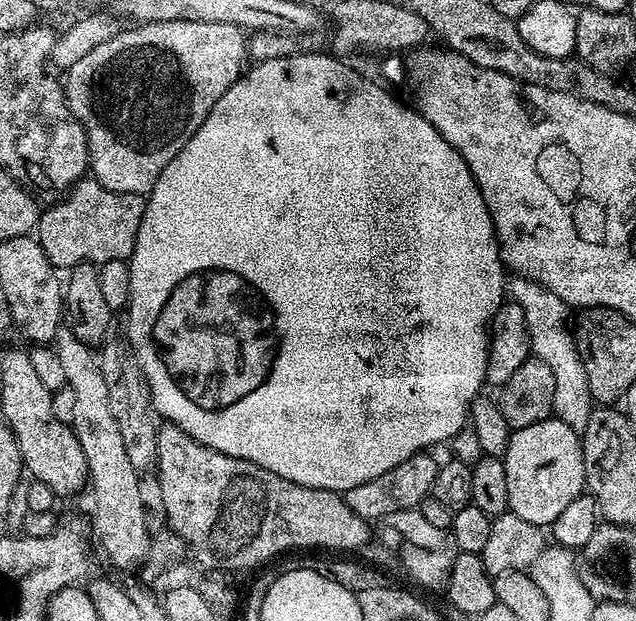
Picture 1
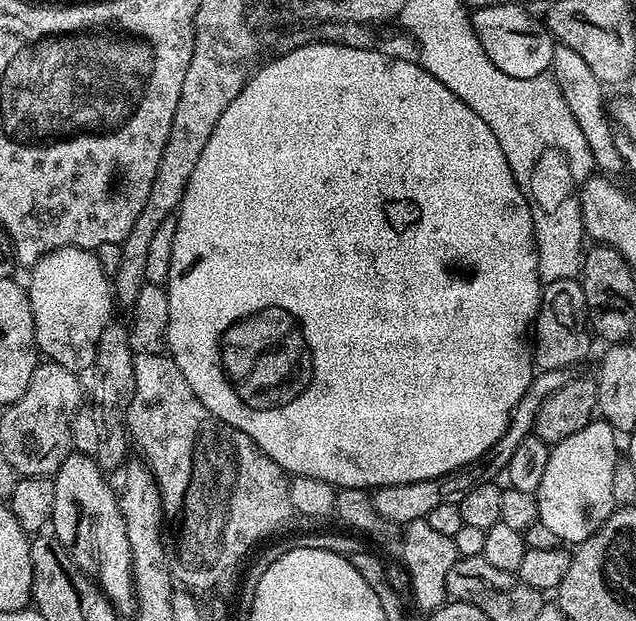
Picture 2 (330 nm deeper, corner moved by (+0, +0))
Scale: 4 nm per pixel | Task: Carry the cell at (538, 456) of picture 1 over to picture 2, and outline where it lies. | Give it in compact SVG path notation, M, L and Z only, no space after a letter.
M594 418L589 424L582 426L582 430L578 430L578 434L570 434L570 438L562 438L562 442L551 445L548 461L546 462L546 471L542 473L542 486L538 486L534 495L539 523L546 525L556 535L557 541L568 546L582 543L586 538L593 536L608 521L610 514L616 511L618 507L618 501L616 501L616 439L618 439L618 433L615 428L610 427L607 420Z

